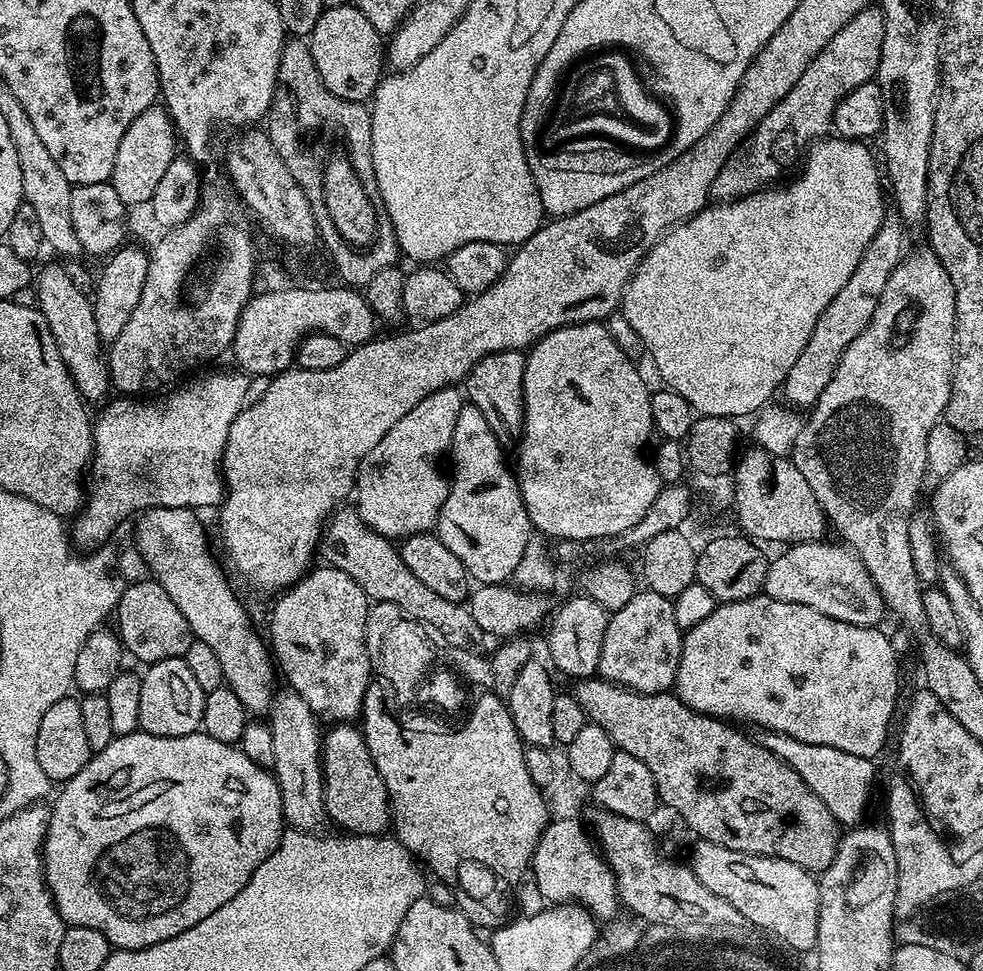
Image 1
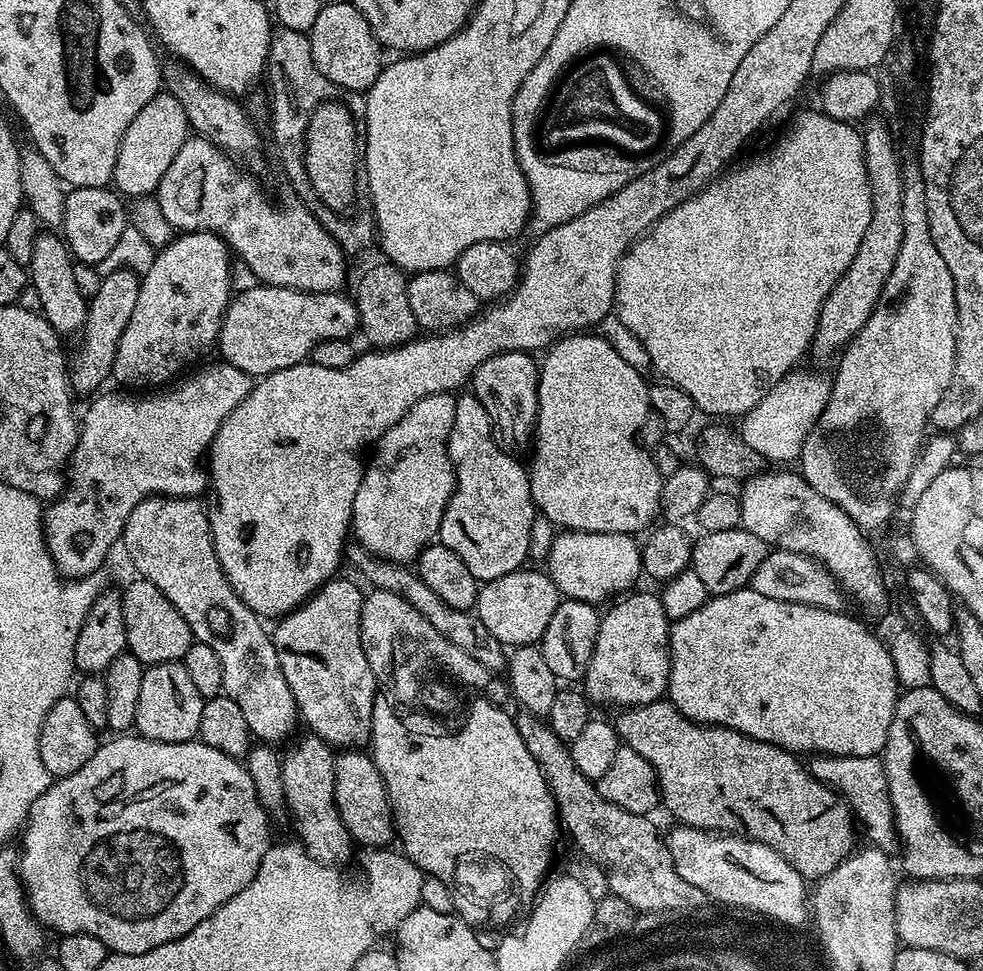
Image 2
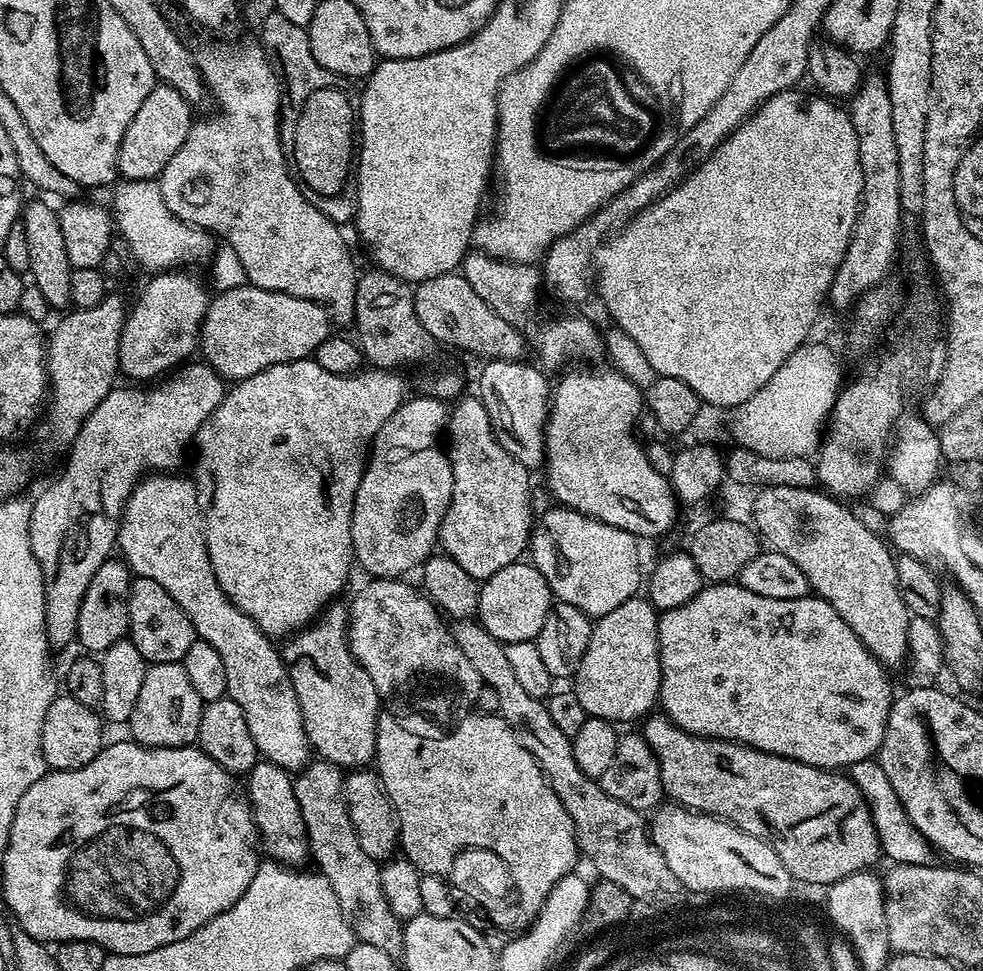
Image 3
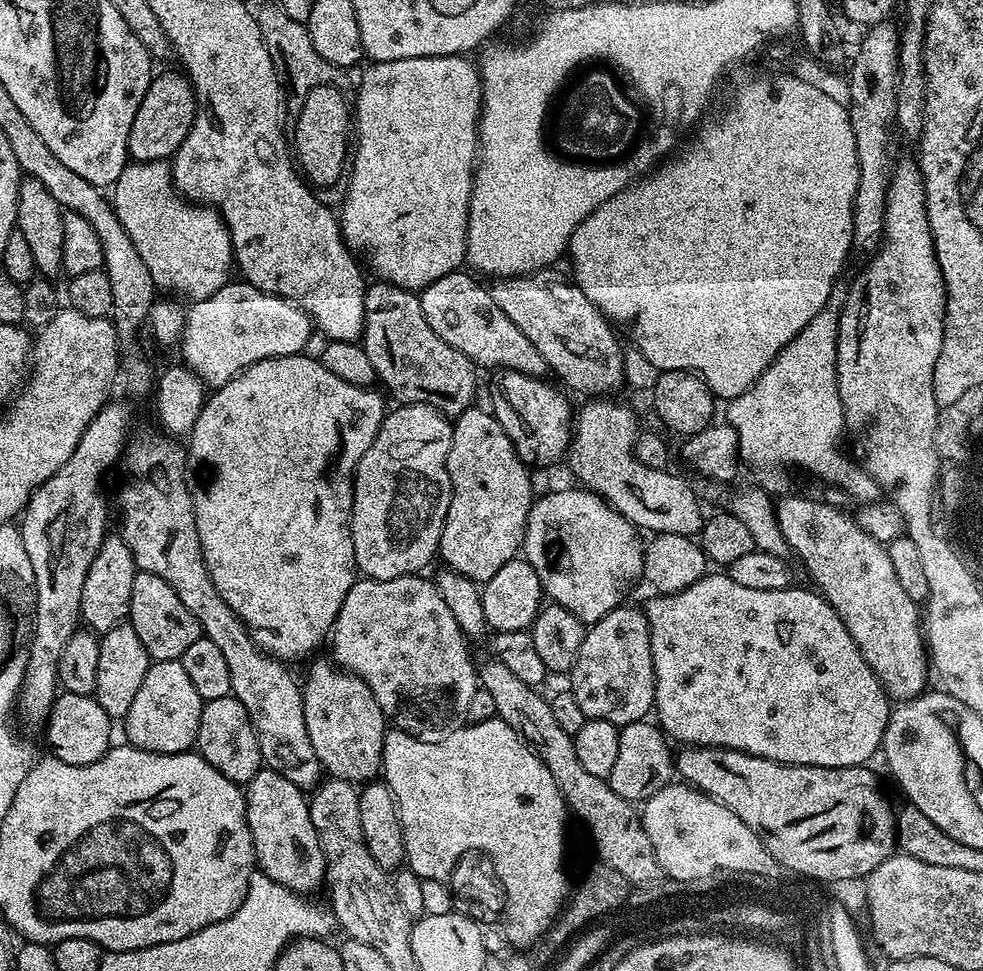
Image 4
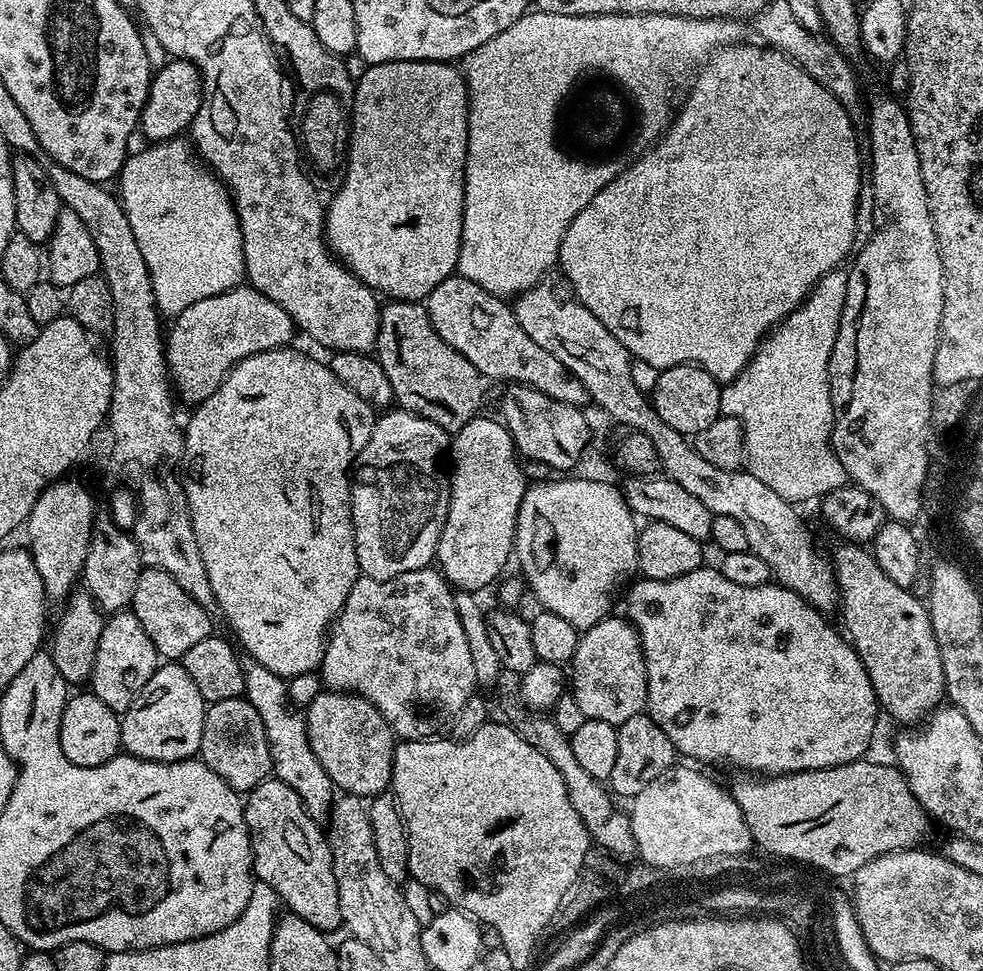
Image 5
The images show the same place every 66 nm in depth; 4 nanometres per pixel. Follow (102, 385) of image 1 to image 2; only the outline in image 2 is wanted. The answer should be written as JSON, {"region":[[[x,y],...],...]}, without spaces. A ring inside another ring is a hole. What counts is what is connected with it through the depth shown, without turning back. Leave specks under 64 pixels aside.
{"region":[[[44,230],[37,235],[34,242],[34,255],[30,257],[26,271],[30,277],[30,287],[38,290],[38,298],[42,302],[40,312],[50,322],[52,329],[61,334],[67,334],[67,332],[79,333],[85,322],[88,321],[89,301],[82,294],[82,290],[78,290],[78,286],[74,282],[74,261],[71,252],[68,251],[68,245],[55,231]]]}

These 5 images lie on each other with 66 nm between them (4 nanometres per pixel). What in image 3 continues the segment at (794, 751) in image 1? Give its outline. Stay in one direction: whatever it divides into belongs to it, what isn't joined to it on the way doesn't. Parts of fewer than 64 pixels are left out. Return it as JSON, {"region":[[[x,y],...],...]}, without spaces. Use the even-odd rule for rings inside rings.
{"region":[[[875,759],[863,760],[852,765],[850,775],[858,790],[864,795],[868,809],[872,812],[872,821],[878,834],[880,851],[885,857],[892,859],[893,865],[909,864],[910,866],[926,866],[933,863],[934,849],[928,839],[912,825],[894,786],[890,786],[890,778],[886,778],[886,770]]]}

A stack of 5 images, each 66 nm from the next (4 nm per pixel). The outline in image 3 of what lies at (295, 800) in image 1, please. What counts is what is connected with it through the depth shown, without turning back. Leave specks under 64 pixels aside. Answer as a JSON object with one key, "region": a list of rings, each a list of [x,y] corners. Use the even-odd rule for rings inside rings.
{"region":[[[316,758],[301,768],[292,781],[294,796],[302,810],[310,856],[313,861],[316,859],[315,867],[320,875],[330,882],[355,939],[396,954],[404,946],[402,920],[394,914],[384,893],[381,865],[372,860],[370,854],[364,853],[362,846],[358,846],[358,834],[354,834],[354,822],[350,822],[344,801],[344,778],[345,773],[336,764]]]}

